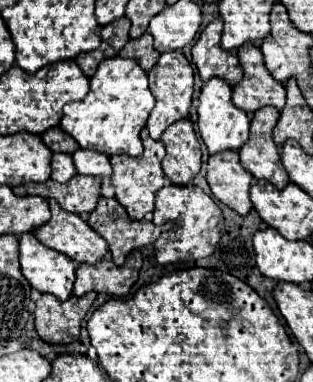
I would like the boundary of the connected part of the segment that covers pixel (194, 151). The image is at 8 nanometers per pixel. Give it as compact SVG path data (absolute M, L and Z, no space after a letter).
M190 119L172 123L162 133L166 157L162 169L174 185L190 183L200 171L200 143L196 139Z

